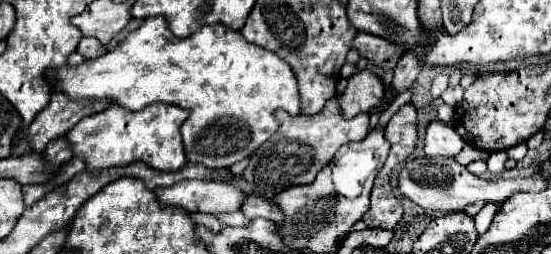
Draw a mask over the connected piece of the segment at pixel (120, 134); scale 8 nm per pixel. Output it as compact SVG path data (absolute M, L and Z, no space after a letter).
M151 104L137 112L109 106L107 110L91 114L77 126L73 126L67 138L73 146L73 154L83 158L89 170L125 166L129 162L143 160L157 170L173 172L187 162L185 148L181 148L181 132L179 132L187 114L189 112L185 112L185 108L181 110L173 104Z

